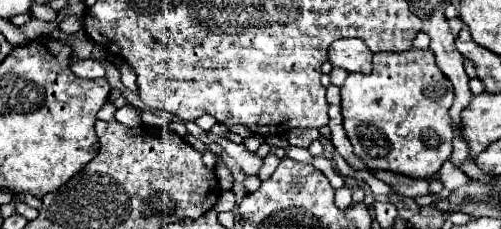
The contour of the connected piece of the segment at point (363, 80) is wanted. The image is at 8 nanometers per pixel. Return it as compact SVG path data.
M430 49L406 53L376 53L370 75L348 73L340 87L342 117L354 153L368 169L400 173L412 179L428 179L452 153L450 107L454 89L438 69Z

